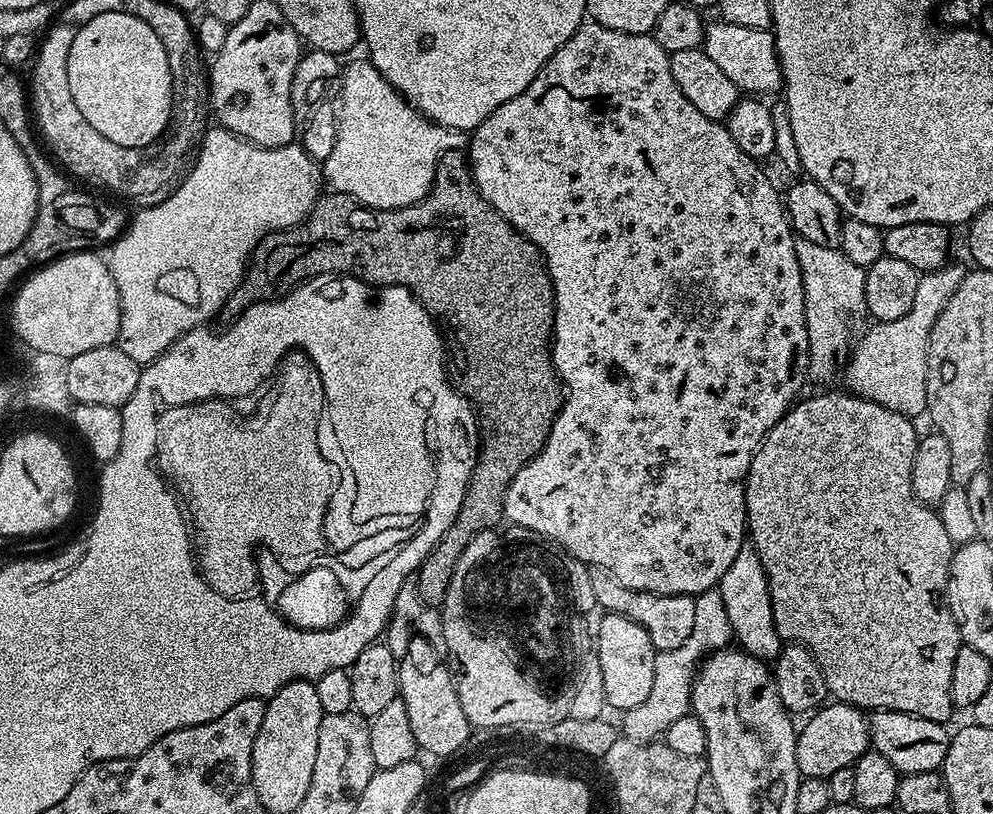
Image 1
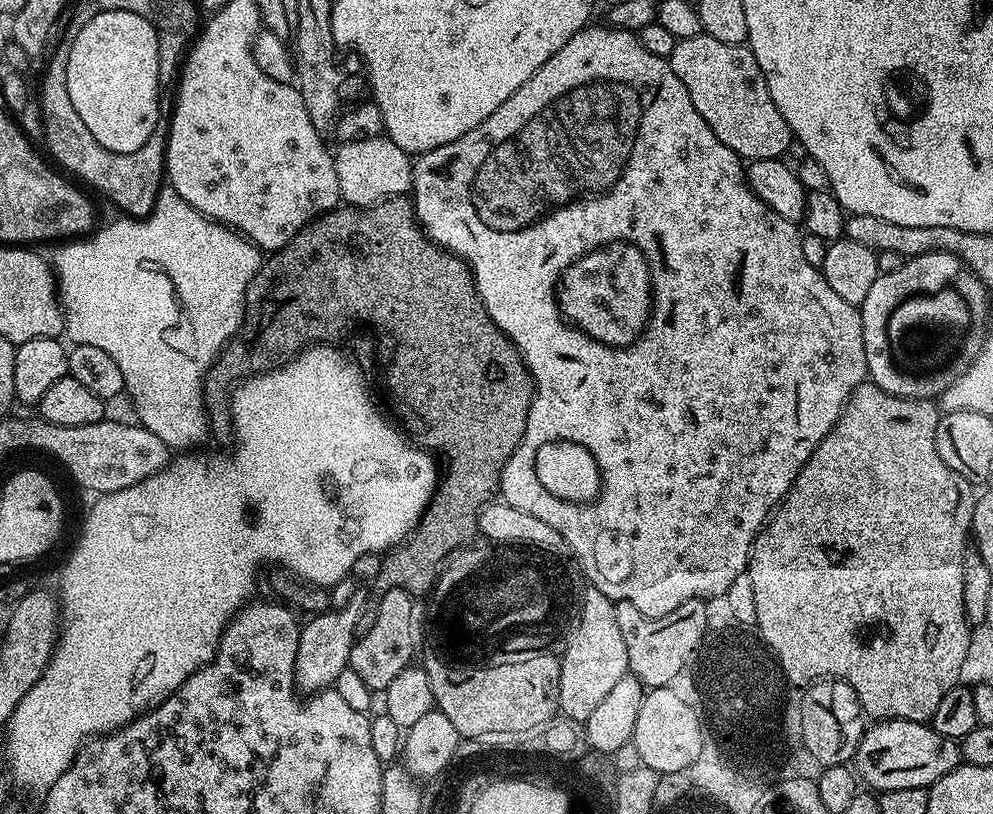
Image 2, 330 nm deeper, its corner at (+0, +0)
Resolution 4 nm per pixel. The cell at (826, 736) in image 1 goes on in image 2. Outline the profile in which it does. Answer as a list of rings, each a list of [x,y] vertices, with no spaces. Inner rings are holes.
[[[882,720],[865,731],[856,748],[854,768],[859,779],[877,793],[907,788],[932,787],[940,776],[950,774],[962,763],[959,743],[945,740],[927,723],[918,720]]]

